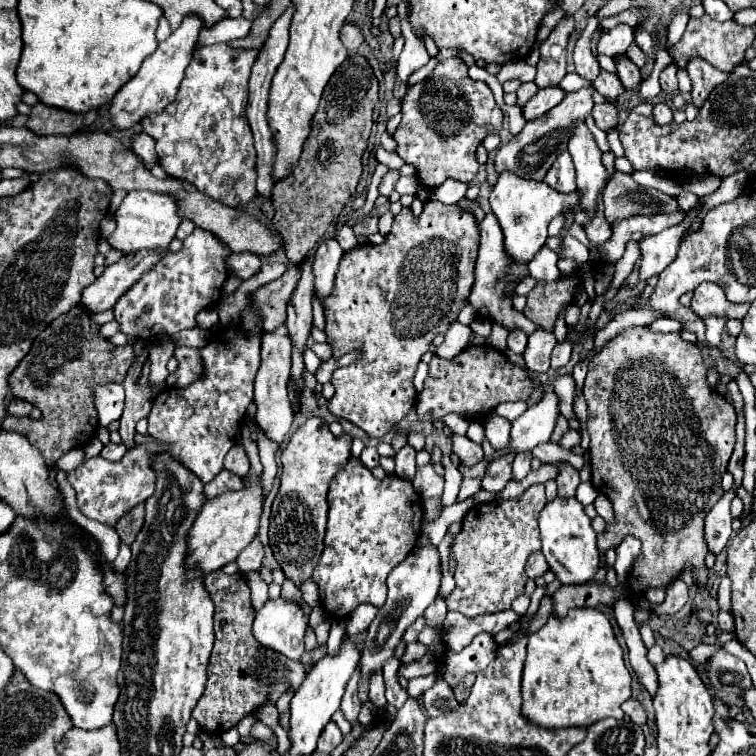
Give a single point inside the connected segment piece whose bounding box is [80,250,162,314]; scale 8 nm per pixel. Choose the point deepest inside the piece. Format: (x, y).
(116, 279)

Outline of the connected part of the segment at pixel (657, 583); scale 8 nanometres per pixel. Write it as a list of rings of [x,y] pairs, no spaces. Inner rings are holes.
[[[624,328],[616,338],[612,338],[588,364],[588,374],[586,374],[586,382],[584,382],[584,398],[588,404],[588,420],[586,420],[586,430],[590,436],[589,455],[591,464],[592,483],[594,488],[602,494],[606,494],[612,502],[614,508],[614,522],[606,524],[606,532],[598,536],[598,550],[606,552],[608,548],[618,548],[618,544],[626,538],[626,536],[636,536],[642,542],[642,552],[638,556],[638,570],[636,572],[636,560],[630,566],[628,572],[628,598],[632,602],[636,602],[638,598],[644,596],[644,592],[648,588],[666,588],[674,576],[684,570],[684,566],[694,566],[698,591],[702,592],[706,589],[706,581],[708,579],[708,570],[704,566],[704,556],[708,554],[708,546],[704,540],[704,516],[706,512],[720,500],[722,496],[722,476],[726,472],[728,460],[732,456],[734,450],[734,442],[736,442],[736,434],[734,434],[734,426],[736,426],[736,412],[734,406],[726,402],[726,398],[722,394],[718,394],[706,380],[708,368],[702,362],[702,354],[700,348],[696,344],[684,342],[680,338],[680,334],[658,334],[658,332],[650,332],[648,328]]]

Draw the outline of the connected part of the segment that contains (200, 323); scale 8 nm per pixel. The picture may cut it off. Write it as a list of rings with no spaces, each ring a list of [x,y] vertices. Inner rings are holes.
[[[215,307],[206,308],[196,316],[197,326],[209,330],[219,322],[219,316]]]

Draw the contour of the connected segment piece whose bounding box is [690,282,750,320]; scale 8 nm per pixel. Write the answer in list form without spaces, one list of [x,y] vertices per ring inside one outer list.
[[[704,282],[704,284],[696,286],[690,308],[700,318],[710,316],[710,314],[726,314],[726,318],[740,318],[742,320],[750,308],[750,302],[744,302],[744,304],[728,302],[726,294],[722,294],[720,286],[714,286],[712,282]]]

